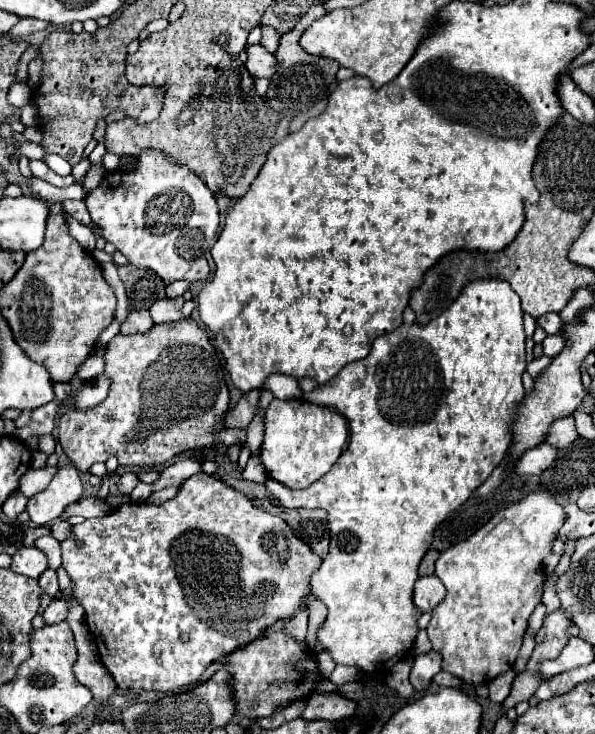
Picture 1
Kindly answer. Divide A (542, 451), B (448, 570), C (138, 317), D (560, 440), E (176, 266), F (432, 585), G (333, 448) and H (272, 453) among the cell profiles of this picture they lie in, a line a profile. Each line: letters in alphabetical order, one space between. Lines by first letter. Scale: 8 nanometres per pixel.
A
B
C
D
E
F
G H

